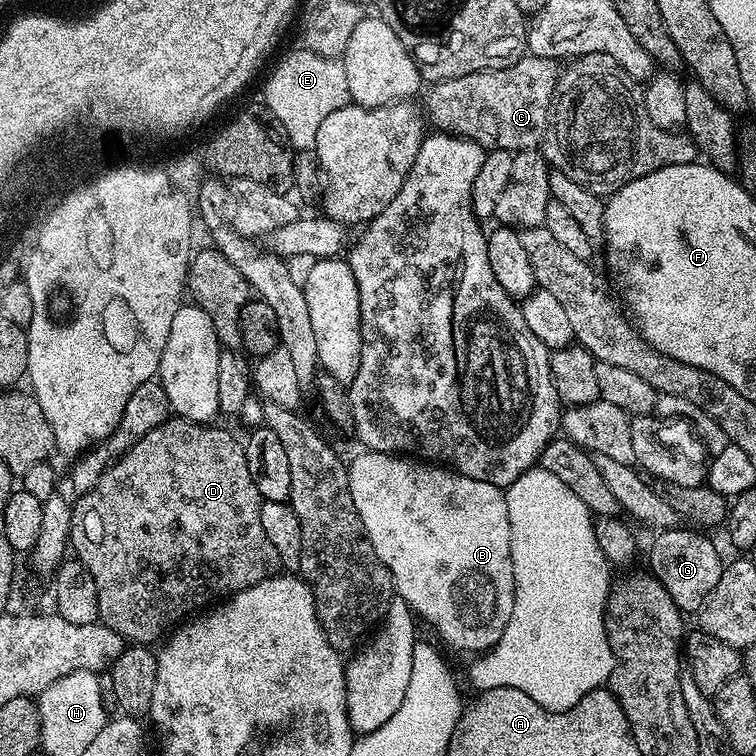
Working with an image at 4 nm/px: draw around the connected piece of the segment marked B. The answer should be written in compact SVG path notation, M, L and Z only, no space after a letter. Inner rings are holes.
M367 450L361 453L348 464L350 498L354 498L354 510L358 510L378 558L390 570L395 595L408 603L423 623L433 624L450 647L486 653L502 638L514 610L516 587L504 492L490 482L466 478L461 472L419 458Z

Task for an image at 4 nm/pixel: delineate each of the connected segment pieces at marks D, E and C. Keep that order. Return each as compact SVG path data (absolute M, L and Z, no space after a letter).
M173 415L161 422L154 430L150 430L150 434L146 434L138 442L134 442L134 446L130 446L128 452L105 470L102 478L98 478L96 485L90 491L83 493L77 499L80 500L77 504L71 505L70 548L71 551L72 548L76 551L73 552L75 559L81 560L86 566L86 570L90 570L90 575L94 577L94 586L98 586L99 623L114 630L124 637L125 641L131 642L133 645L151 645L153 643L151 640L158 639L157 641L159 641L173 625L183 621L189 614L195 613L221 598L231 597L233 592L241 592L250 586L258 586L258 582L268 580L281 571L278 550L274 550L270 538L266 538L266 534L262 530L262 514L260 513L262 501L258 494L258 486L254 486L254 478L250 478L250 466L246 466L244 444L241 441L236 441L226 429L215 428L216 426L212 422L195 424L193 420L184 420L181 416Z
M303 46L297 48L297 52L286 53L269 74L264 84L264 104L268 107L267 115L283 128L293 149L312 150L324 119L334 114L334 110L345 108L352 95L343 59L314 54Z
M525 54L518 62L505 68L488 68L484 72L462 74L462 78L438 80L431 85L428 97L422 100L426 120L433 129L451 132L454 136L464 136L478 142L485 150L506 150L510 153L536 150L548 135L552 106L556 98L556 82L562 68L557 61L545 56Z

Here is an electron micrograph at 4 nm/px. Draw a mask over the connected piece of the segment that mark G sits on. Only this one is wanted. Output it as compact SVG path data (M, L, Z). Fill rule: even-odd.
M688 526L665 528L655 533L656 541L648 552L647 567L651 575L666 586L670 598L674 598L684 614L699 613L705 598L712 593L714 586L718 586L718 578L722 578L726 567L725 561L720 561L720 552L712 545L711 538L703 534L708 535Z

